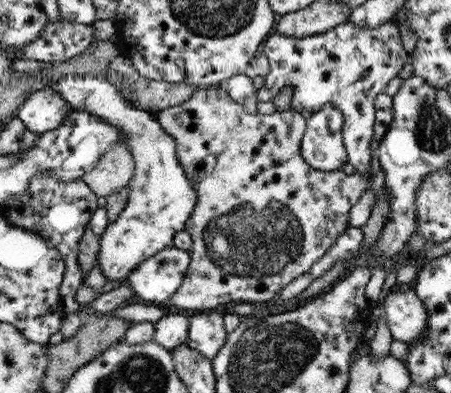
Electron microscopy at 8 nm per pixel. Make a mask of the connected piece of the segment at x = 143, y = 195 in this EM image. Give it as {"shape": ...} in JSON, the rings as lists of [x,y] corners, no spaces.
{"shape":[[[65,76],[60,80],[49,80],[45,88],[55,89],[72,109],[95,114],[127,136],[125,145],[133,154],[135,164],[127,187],[128,202],[118,220],[109,223],[101,234],[98,258],[94,261],[101,265],[108,286],[117,285],[127,280],[127,275],[145,259],[172,247],[175,236],[185,231],[185,224],[197,207],[197,192],[177,159],[175,139],[165,132],[155,115],[125,101],[117,88],[103,76]]]}

